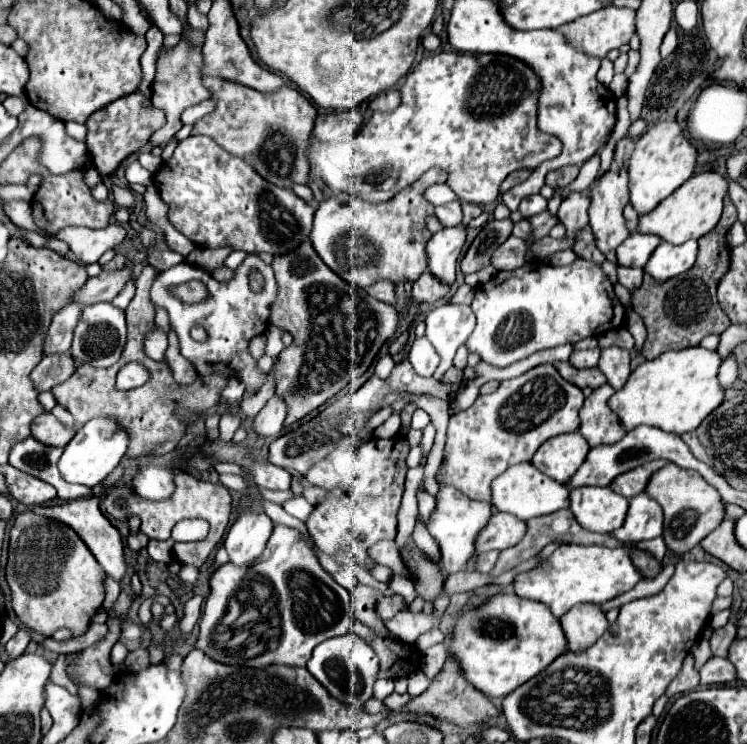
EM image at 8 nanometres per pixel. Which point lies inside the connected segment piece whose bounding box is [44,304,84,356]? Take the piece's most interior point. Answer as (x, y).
(59, 337)

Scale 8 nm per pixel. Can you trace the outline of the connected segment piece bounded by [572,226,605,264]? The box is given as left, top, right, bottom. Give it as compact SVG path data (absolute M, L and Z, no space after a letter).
M584 226L578 232L578 242L574 242L572 250L576 252L578 258L590 260L598 264L602 264L605 261L604 254L596 248L596 242L594 242L594 236L592 236L590 226Z

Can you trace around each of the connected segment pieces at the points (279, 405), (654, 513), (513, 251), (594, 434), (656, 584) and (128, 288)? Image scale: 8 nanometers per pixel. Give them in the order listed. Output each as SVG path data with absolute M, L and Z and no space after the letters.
M272 396L268 404L260 410L260 414L254 418L252 432L264 438L278 436L282 432L284 418L286 418L286 404L278 396Z
M644 492L630 500L628 516L622 528L612 532L622 542L642 542L662 536L662 508Z
M510 236L502 246L498 246L494 258L490 258L490 264L496 270L514 270L524 264L524 252L526 252L526 242L522 242L516 236Z
M610 384L596 388L586 400L580 410L580 428L578 432L588 442L590 448L600 444L614 444L622 438L624 428L614 412L608 408L608 398L614 394Z
M668 564L668 566L664 566L664 570L656 576L656 578L648 578L648 580L640 580L630 592L626 592L626 594L620 594L618 598L614 598L612 602L606 602L606 604L602 604L600 608L604 610L604 612L608 612L608 610L612 610L612 608L620 608L620 606L624 606L624 604L628 604L630 600L638 600L638 598L644 598L644 596L652 596L652 594L658 594L666 584L668 584L668 580L670 580L670 576L674 574L675 565Z
M130 280L130 282L126 282L126 286L124 286L124 290L112 300L112 304L114 306L118 306L118 308L126 308L128 304L130 304L130 300L134 298L134 282Z

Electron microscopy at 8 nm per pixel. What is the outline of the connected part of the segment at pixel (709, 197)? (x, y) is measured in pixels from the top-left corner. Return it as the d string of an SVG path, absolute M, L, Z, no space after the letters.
M704 172L698 176L692 176L688 182L684 182L658 210L652 210L650 214L644 214L638 218L638 232L640 234L654 234L664 242L670 242L674 246L684 244L688 240L698 240L704 234L708 234L722 214L722 200L728 192L728 180L722 178L716 172Z

